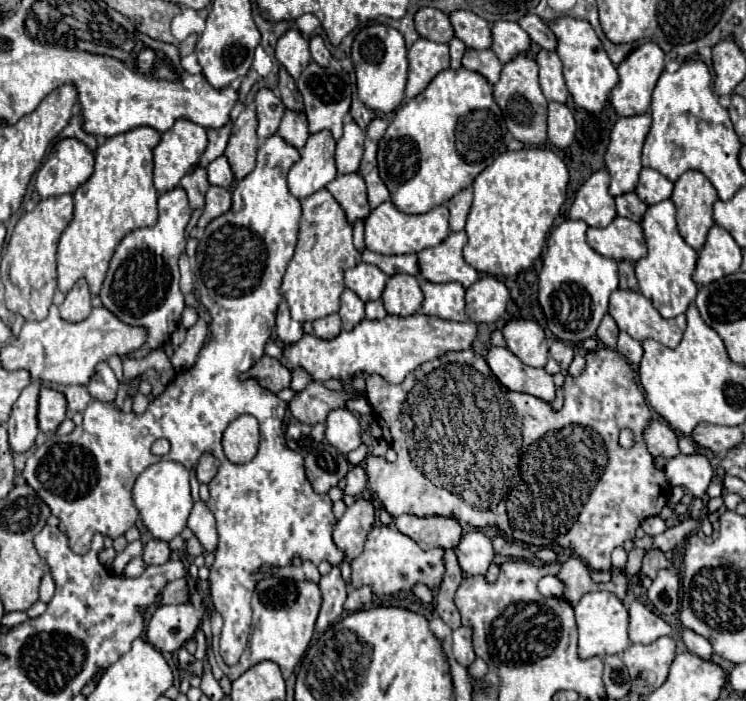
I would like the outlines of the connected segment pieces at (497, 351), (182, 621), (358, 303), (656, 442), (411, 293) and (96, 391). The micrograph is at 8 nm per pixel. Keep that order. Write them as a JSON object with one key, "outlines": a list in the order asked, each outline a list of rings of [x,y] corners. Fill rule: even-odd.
{"outlines":[[[[491,347],[487,355],[487,363],[491,371],[497,375],[497,379],[509,391],[529,393],[547,403],[553,403],[555,385],[553,385],[553,377],[545,369],[525,367],[509,349],[503,347]]],[[[203,581],[199,583],[197,591],[191,593],[189,603],[157,607],[145,627],[147,641],[155,645],[155,649],[159,649],[161,653],[173,653],[181,645],[185,645],[195,635],[207,609],[203,603],[203,595],[207,591],[209,583]]],[[[345,289],[341,295],[339,315],[343,321],[343,331],[351,331],[365,317],[365,303],[351,289]]],[[[663,419],[651,421],[651,425],[645,431],[645,441],[647,441],[649,453],[653,457],[673,459],[673,457],[681,455],[681,451],[677,447],[677,435],[673,433],[673,429]]],[[[407,273],[389,277],[385,291],[381,295],[381,301],[389,315],[409,317],[409,315],[417,313],[423,303],[423,293],[419,289],[419,281]]],[[[103,361],[103,365],[99,365],[99,369],[95,369],[95,377],[91,377],[89,385],[87,385],[87,391],[91,393],[91,397],[99,399],[99,401],[113,401],[115,395],[117,395],[117,377],[115,373],[111,371],[111,367]]]]}

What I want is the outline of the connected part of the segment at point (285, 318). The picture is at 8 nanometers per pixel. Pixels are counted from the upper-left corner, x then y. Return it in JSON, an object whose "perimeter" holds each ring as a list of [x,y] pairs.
{"perimeter":[[[281,301],[281,305],[279,305],[275,333],[277,333],[279,341],[283,341],[285,345],[293,345],[295,341],[299,341],[299,337],[303,337],[301,323],[295,321],[295,319],[291,319],[291,315],[289,315],[289,307],[287,307],[285,301]]]}

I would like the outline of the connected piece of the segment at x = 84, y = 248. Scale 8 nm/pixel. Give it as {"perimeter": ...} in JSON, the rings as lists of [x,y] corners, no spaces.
{"perimeter":[[[137,127],[109,137],[95,151],[95,173],[75,191],[75,215],[63,231],[57,251],[59,291],[67,293],[79,279],[89,283],[91,295],[99,295],[109,261],[119,241],[141,227],[157,221],[157,191],[153,187],[153,149],[161,133],[151,127]]]}

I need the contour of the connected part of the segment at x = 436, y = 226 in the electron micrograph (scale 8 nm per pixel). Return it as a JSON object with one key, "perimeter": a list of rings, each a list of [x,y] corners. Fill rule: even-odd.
{"perimeter":[[[385,201],[377,209],[371,211],[369,219],[365,221],[365,245],[367,249],[383,255],[407,255],[419,253],[427,247],[435,247],[447,239],[451,233],[449,229],[449,209],[447,205],[439,205],[425,215],[407,215],[399,213],[391,201]]]}

